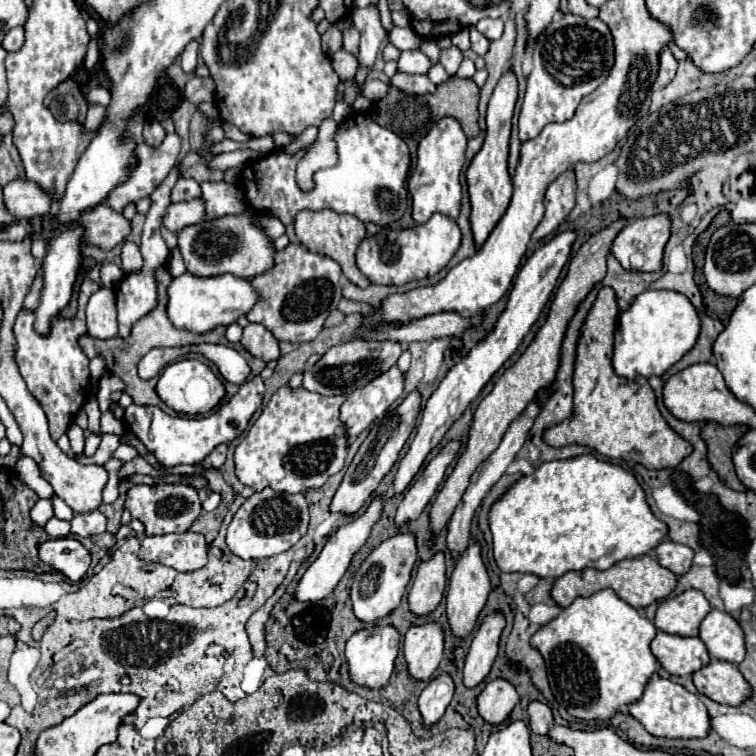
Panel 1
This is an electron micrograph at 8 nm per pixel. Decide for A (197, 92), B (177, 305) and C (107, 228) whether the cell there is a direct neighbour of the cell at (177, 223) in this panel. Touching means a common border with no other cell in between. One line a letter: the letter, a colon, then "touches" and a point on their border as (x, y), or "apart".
A: apart
B: apart
C: apart

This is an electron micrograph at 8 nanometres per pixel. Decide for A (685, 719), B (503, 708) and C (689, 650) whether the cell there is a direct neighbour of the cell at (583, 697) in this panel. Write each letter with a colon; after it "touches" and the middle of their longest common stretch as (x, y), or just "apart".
A: touches (642, 692)
B: apart
C: touches (652, 652)

